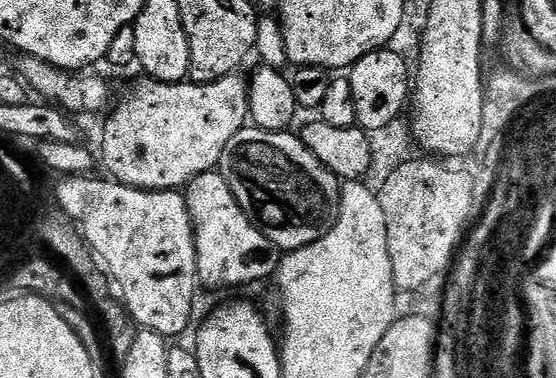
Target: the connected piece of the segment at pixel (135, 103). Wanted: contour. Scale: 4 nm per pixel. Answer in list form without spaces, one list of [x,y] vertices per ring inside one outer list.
[[[241,74],[225,76],[222,80],[216,80],[214,84],[195,84],[192,82],[182,82],[180,84],[164,84],[158,80],[150,80],[141,78],[141,81],[122,98],[121,101],[108,113],[109,121],[105,124],[105,133],[101,136],[101,156],[99,152],[99,160],[105,163],[105,168],[112,179],[118,180],[121,184],[126,184],[132,188],[142,188],[148,192],[172,192],[181,190],[188,185],[189,181],[195,179],[199,174],[214,171],[220,165],[223,158],[223,150],[227,150],[227,142],[231,142],[231,138],[235,138],[235,134],[239,134],[239,130],[246,127],[249,115],[249,86],[246,77]]]

